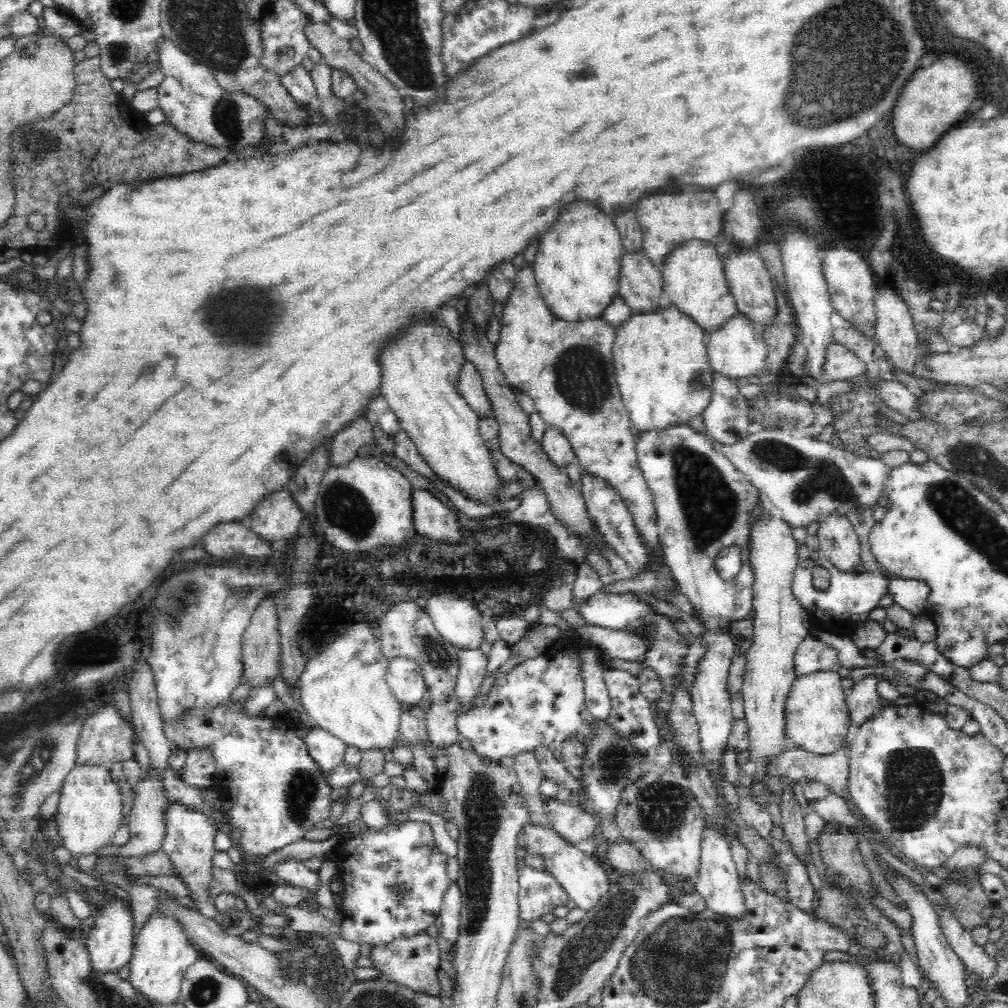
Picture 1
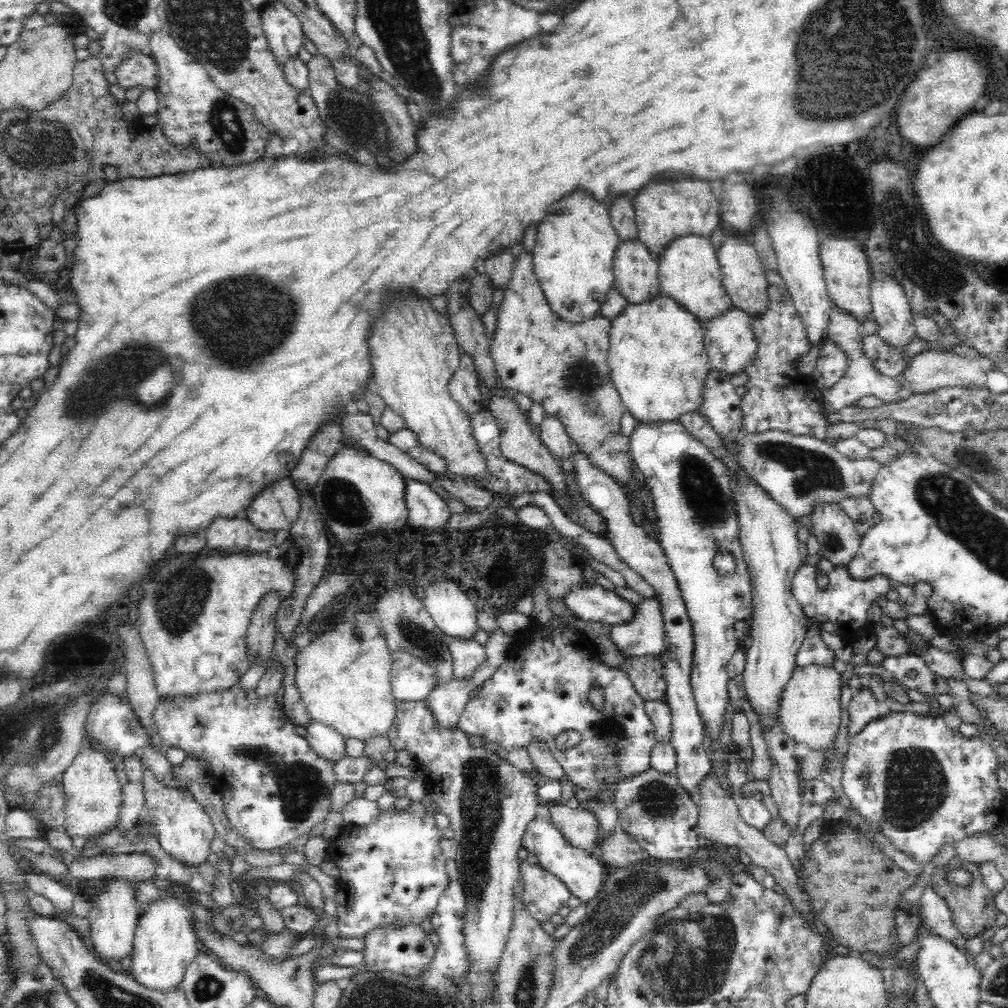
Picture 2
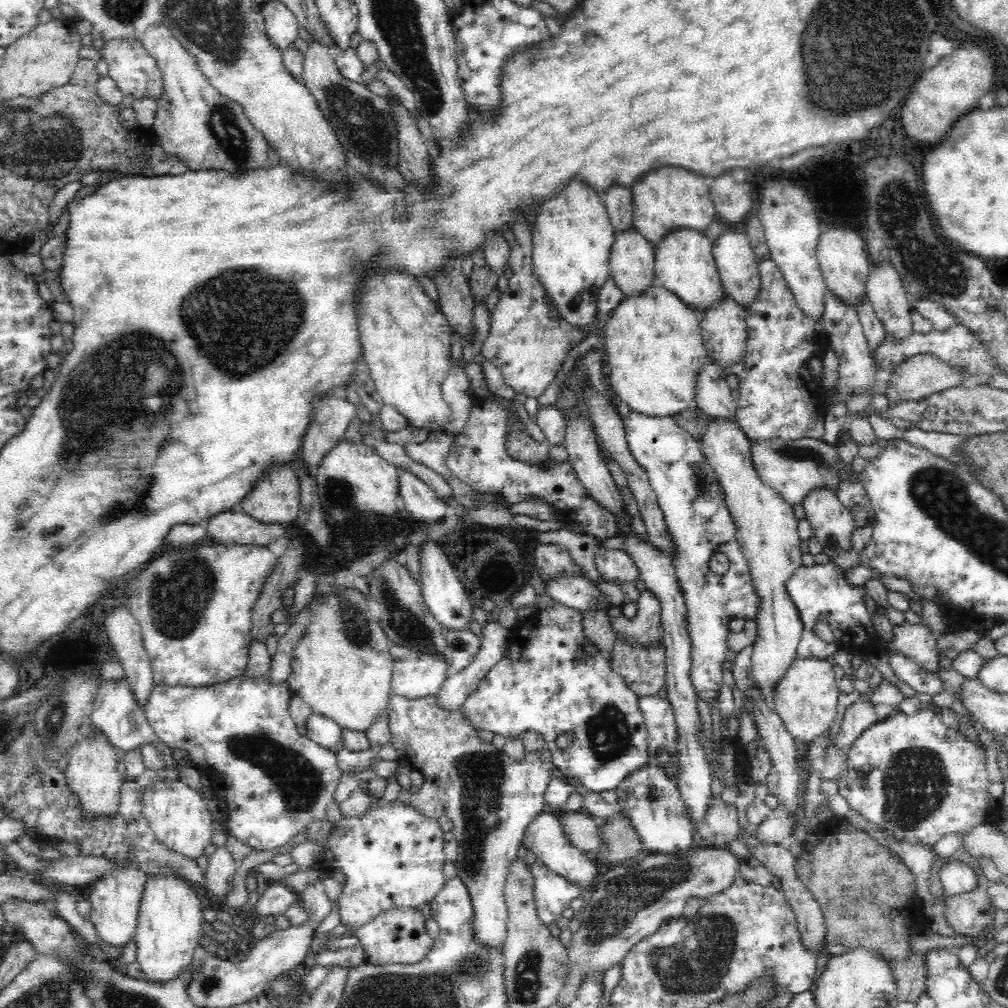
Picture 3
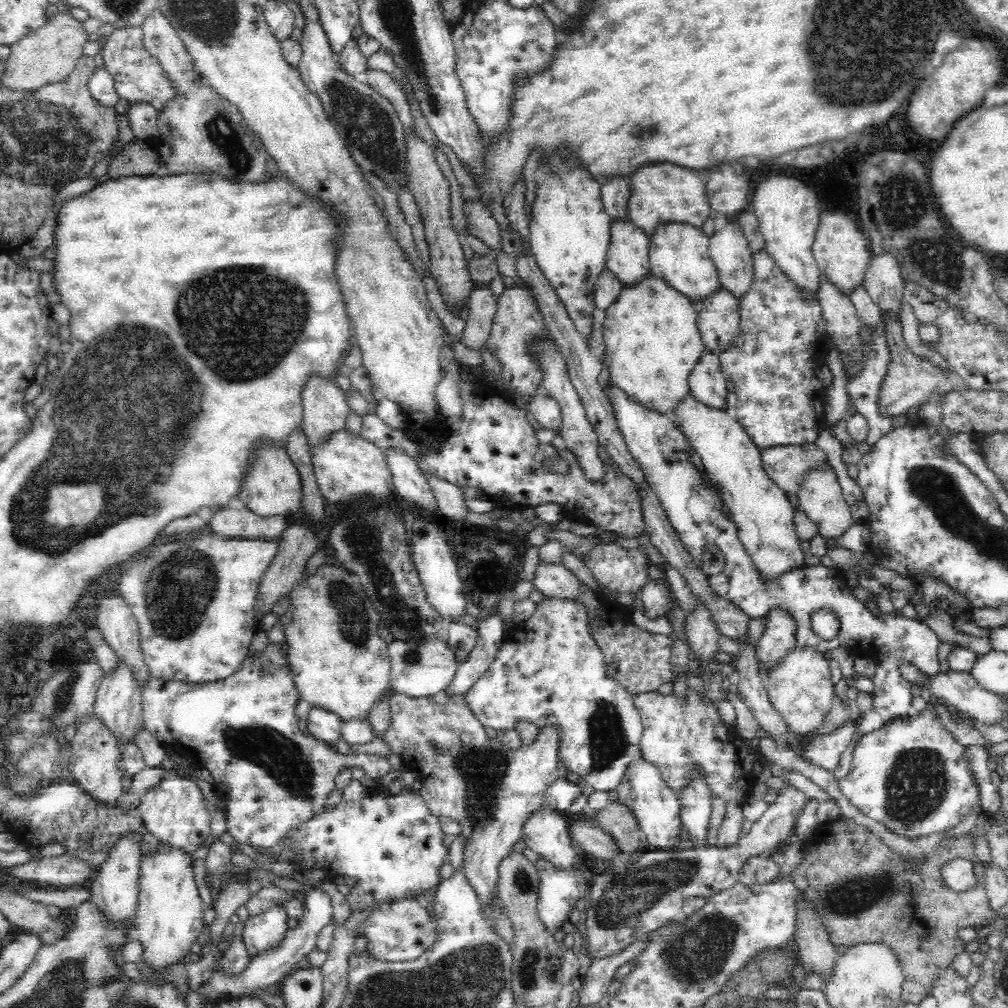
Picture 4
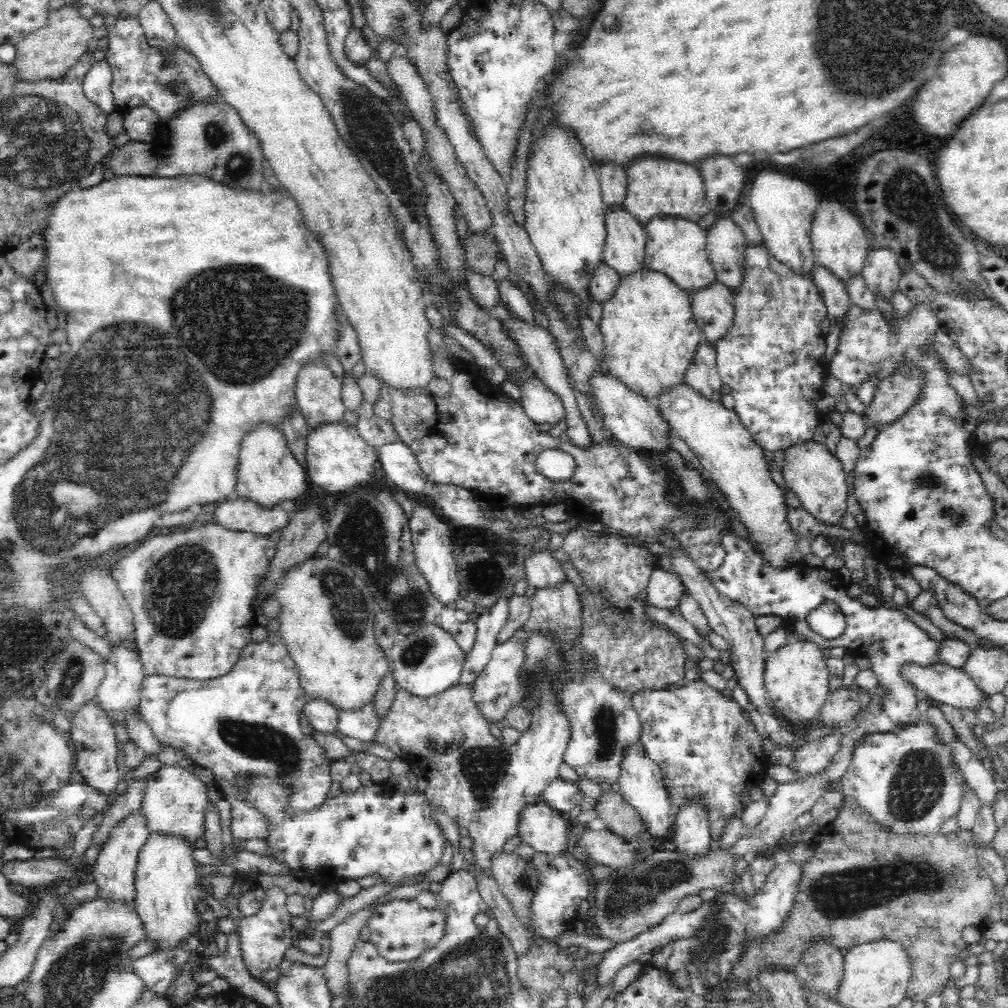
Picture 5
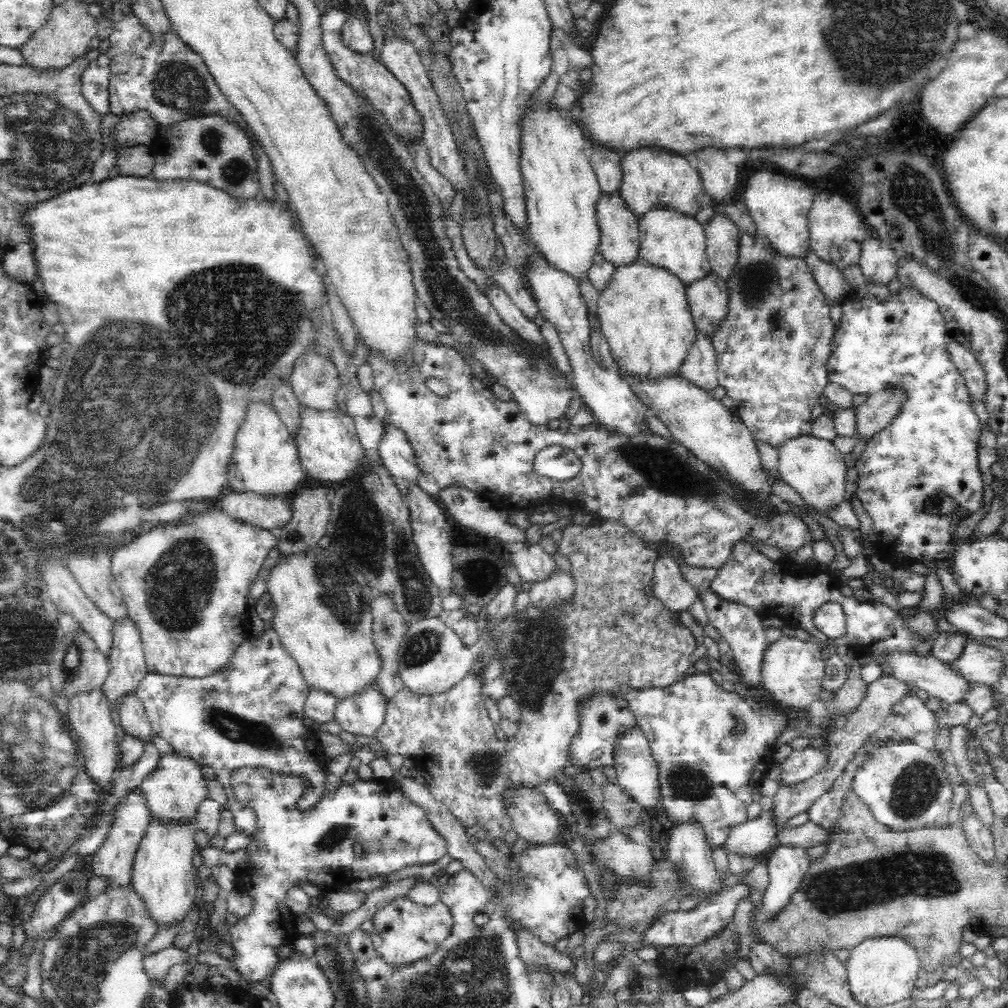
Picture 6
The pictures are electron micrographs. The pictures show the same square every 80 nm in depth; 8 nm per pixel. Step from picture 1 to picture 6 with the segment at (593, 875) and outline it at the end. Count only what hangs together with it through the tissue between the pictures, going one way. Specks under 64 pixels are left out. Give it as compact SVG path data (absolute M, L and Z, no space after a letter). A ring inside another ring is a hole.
M506 787L501 794L502 809L512 821L512 829L518 837L530 843L562 842L567 834L563 819L553 810L538 787Z

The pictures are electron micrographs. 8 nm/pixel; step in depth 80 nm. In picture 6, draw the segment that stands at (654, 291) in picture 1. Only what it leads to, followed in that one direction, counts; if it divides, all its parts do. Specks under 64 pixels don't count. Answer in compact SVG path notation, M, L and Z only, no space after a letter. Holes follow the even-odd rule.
M619 191L601 192L595 204L595 217L600 231L599 251L614 266L638 258L639 232L634 214Z

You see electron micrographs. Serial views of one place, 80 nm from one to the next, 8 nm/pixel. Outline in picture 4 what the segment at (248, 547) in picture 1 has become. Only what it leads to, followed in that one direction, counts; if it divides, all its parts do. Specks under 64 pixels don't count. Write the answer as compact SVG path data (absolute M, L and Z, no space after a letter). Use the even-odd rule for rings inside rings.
M239 503L223 506L211 516L209 527L224 536L264 539L279 539L288 526L288 516L273 514L262 516L250 507Z

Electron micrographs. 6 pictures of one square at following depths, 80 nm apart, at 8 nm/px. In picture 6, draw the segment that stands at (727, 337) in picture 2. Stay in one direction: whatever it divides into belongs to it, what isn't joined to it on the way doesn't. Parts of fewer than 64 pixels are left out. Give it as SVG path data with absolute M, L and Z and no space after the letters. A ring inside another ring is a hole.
M710 272L687 286L686 297L695 327L712 336L728 312L725 280Z

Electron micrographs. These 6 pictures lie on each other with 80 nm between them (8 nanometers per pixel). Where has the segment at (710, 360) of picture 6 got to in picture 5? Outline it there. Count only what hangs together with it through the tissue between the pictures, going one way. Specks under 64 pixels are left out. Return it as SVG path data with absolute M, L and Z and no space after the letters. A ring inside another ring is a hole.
M704 337L699 341L698 348L683 375L685 382L702 395L720 401L723 384L717 369L717 351Z

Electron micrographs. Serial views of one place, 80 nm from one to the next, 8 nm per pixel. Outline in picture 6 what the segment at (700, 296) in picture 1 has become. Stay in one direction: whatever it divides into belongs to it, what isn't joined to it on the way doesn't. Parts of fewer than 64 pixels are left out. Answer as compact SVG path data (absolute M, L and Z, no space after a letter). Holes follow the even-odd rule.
M657 203L644 214L637 215L639 232L638 258L664 269L678 276L686 286L710 274L711 266L707 259L705 234L702 224L696 217L674 210L670 206Z

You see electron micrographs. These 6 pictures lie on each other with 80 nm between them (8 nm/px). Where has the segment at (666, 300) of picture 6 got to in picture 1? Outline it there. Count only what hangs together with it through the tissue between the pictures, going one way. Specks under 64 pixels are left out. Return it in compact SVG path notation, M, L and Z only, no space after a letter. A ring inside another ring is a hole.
M666 305L656 314L633 314L628 322L615 330L615 334L612 353L617 385L631 425L636 430L660 431L673 426L690 426L692 418L702 416L711 399L714 372L707 356L707 336L700 326L679 308Z

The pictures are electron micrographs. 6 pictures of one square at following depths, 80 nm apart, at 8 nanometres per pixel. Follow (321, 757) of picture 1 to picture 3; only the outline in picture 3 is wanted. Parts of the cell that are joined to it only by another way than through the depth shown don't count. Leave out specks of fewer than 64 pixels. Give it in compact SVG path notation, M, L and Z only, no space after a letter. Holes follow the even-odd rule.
M313 712L309 715L305 727L308 738L336 754L344 748L340 725L334 719Z

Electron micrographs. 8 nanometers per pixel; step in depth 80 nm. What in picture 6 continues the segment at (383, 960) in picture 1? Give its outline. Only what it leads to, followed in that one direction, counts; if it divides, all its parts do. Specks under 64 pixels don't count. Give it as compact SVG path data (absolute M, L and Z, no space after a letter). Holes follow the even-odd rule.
M406 897L396 898L387 906L381 907L371 920L374 928L370 940L375 952L394 970L422 965L423 959L431 957L438 950L438 946L447 940L454 924L452 910L444 902L436 902L434 906L422 906Z

